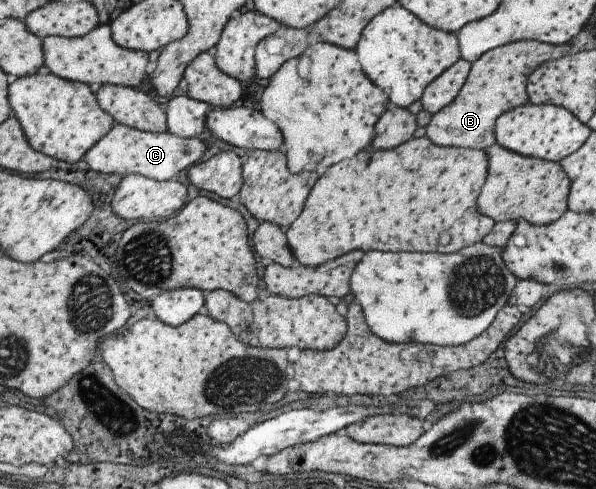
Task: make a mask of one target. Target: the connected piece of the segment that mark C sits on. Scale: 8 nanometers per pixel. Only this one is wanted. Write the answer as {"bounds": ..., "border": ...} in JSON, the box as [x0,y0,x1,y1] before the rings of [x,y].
{"bounds":[84,124,205,180],"border":[[[117,124],[114,129],[94,145],[84,161],[91,169],[101,173],[139,174],[154,180],[171,180],[175,173],[196,164],[205,153],[205,142],[198,138],[180,138],[165,130],[164,132],[144,132]]]}

